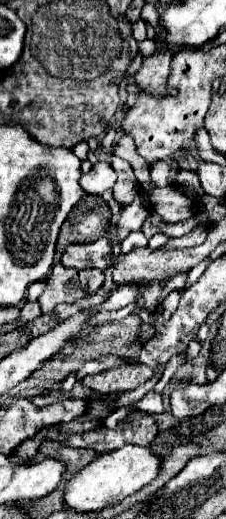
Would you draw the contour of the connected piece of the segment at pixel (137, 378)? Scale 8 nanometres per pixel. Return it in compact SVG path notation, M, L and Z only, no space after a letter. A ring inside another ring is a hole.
M123 363L113 369L107 369L99 375L89 375L83 379L83 385L91 387L93 391L107 395L119 391L131 391L137 385L145 383L153 377L153 369L145 363Z

